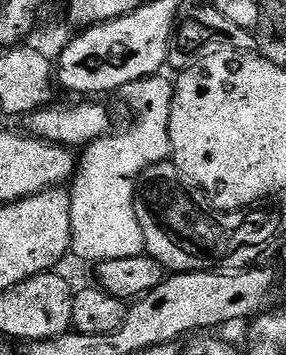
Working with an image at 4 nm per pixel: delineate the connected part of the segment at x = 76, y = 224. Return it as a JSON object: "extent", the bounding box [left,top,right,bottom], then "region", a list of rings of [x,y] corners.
{"extent":[68,75,174,263],"region":[[[165,75],[144,77],[124,85],[119,93],[125,96],[133,112],[133,122],[122,133],[110,131],[80,150],[77,171],[68,190],[71,199],[70,252],[74,258],[100,263],[144,254],[145,240],[133,200],[141,173],[147,171],[147,167],[170,160],[173,148],[169,128],[174,88],[174,82],[168,81]]]}

